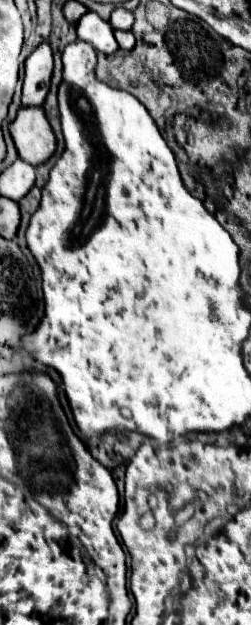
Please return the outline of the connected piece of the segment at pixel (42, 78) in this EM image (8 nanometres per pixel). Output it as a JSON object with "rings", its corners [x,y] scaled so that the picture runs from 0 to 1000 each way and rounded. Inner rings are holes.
{"rings":[[[191,66],[159,69],[104,94],[104,123],[88,142],[88,168],[167,168],[207,123],[207,75]]]}

